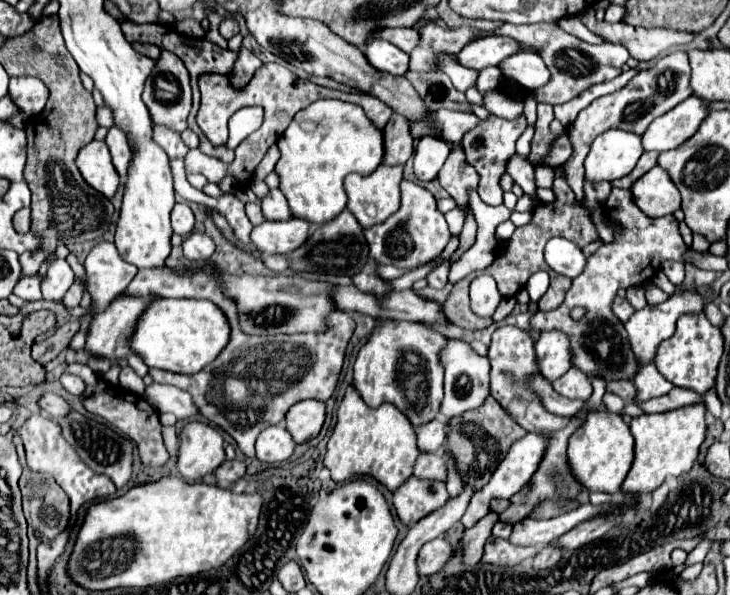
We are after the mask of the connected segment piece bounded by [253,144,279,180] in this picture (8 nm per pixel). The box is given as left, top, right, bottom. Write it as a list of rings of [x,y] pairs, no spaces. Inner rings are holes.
[[[273,144],[273,146],[267,150],[267,154],[263,156],[263,160],[259,162],[259,166],[257,166],[257,170],[255,170],[253,180],[265,180],[265,176],[275,168],[277,160],[279,160],[279,150],[277,150],[277,146]]]

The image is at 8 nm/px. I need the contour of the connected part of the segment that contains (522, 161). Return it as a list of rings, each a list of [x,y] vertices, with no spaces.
[[[513,154],[509,160],[507,160],[507,166],[505,170],[511,174],[511,178],[523,188],[523,192],[531,194],[533,196],[533,206],[537,204],[537,198],[535,198],[535,182],[533,182],[533,164],[521,156],[521,154]]]

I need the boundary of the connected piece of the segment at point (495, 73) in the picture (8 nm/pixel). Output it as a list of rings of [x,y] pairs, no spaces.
[[[497,66],[487,67],[480,71],[477,78],[477,88],[481,94],[485,94],[487,90],[505,90],[509,92],[507,88],[503,88],[503,78],[501,78],[501,71]]]

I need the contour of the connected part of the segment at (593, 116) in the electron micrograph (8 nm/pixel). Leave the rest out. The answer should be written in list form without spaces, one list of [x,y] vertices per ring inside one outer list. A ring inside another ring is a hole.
[[[671,52],[669,56],[661,58],[653,68],[641,70],[641,74],[637,74],[637,78],[633,78],[633,82],[629,82],[625,88],[621,88],[615,94],[609,96],[601,96],[597,100],[593,100],[587,108],[583,108],[575,122],[569,124],[567,128],[567,136],[573,144],[573,154],[569,156],[569,160],[565,164],[561,164],[561,170],[567,178],[567,184],[571,186],[571,190],[575,192],[577,200],[583,198],[583,160],[585,154],[589,152],[591,142],[605,130],[609,128],[619,128],[625,132],[633,132],[633,134],[643,134],[647,130],[647,126],[661,114],[669,112],[671,108],[675,108],[679,102],[683,102],[685,98],[689,98],[691,86],[689,86],[689,60],[685,52]]]

